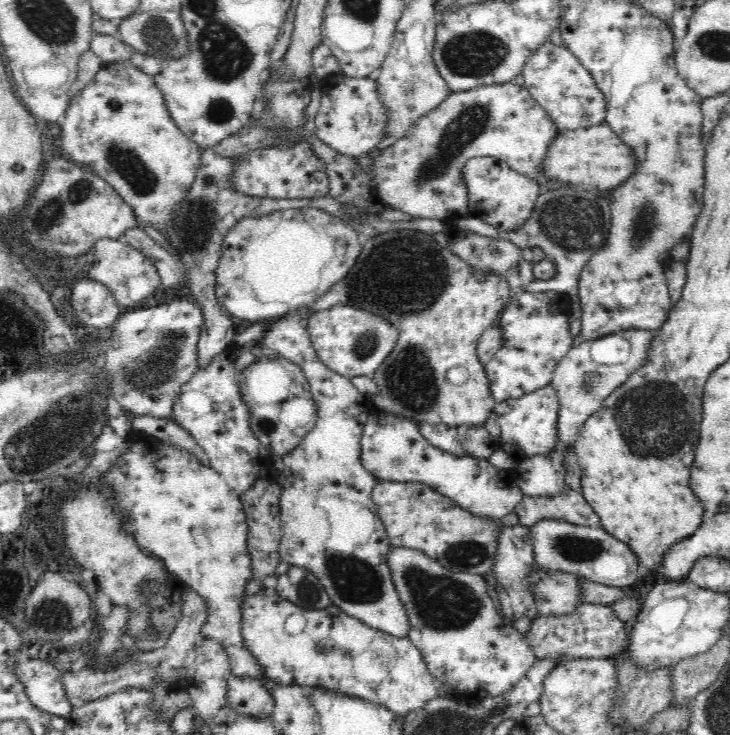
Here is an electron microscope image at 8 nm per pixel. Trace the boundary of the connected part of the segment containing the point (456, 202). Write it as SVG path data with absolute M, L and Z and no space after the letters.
M507 82L492 86L476 87L469 91L452 92L433 111L422 116L408 132L408 136L396 140L374 158L373 182L376 194L390 208L402 210L412 217L438 218L449 221L450 218L468 217L469 208L467 186L463 177L472 158L492 156L508 163L510 168L538 181L542 192L565 187L559 180L548 180L543 174L542 161L546 156L550 140L557 135L558 128L549 114L534 100L524 86Z

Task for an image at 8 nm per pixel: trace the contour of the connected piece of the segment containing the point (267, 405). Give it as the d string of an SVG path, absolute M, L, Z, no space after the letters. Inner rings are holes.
M277 354L266 355L258 358L242 372L241 394L246 403L246 408L250 409L250 428L260 439L262 445L268 448L270 454L279 454L280 456L290 455L302 442L307 432L314 428L317 420L317 406L312 408L312 420L306 426L298 428L288 428L282 420L282 408L288 400L300 398L300 396L311 396L309 382L305 378L303 370L293 362L286 360L283 356Z

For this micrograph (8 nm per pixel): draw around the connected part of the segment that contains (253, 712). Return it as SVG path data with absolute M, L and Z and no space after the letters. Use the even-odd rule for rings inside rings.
M230 676L226 702L236 713L264 718L274 712L274 697L258 677Z

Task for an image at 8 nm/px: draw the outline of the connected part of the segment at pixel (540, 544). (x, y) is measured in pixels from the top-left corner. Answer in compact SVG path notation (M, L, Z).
M547 518L530 527L535 564L554 572L573 572L582 579L611 587L628 586L641 577L637 556L621 540L602 528L570 524L564 520Z

